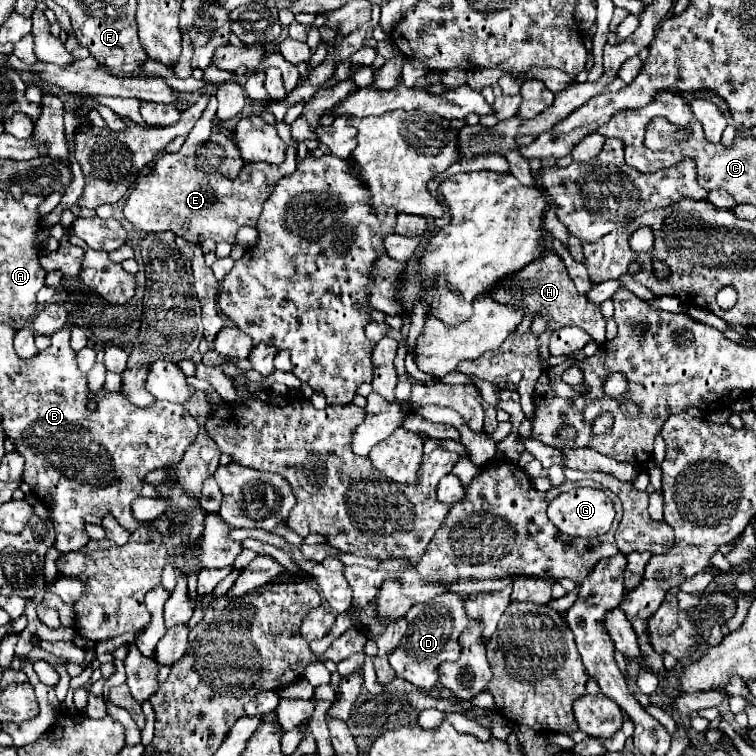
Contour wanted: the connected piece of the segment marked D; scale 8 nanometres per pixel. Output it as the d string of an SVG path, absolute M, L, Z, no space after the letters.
M441 594L437 596L437 600L415 604L405 618L409 622L407 634L403 642L389 654L389 664L395 670L397 678L403 678L417 688L429 690L439 682L437 668L443 662L459 660L461 646L457 644L457 640L459 634L465 630L465 624L469 622L469 616L465 612L465 602L459 594Z

